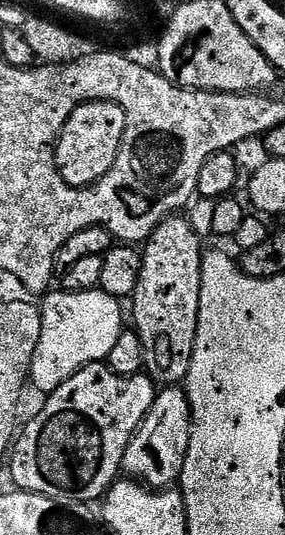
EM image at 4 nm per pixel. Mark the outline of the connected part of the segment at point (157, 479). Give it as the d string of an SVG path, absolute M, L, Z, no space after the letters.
M166 386L155 395L152 406L144 418L144 422L136 430L134 437L128 442L128 450L122 459L122 472L127 477L133 478L147 488L166 490L179 483L182 475L182 467L188 454L188 442L190 441L190 425L194 423L192 410L190 409L190 397L186 395L186 389L182 386Z

